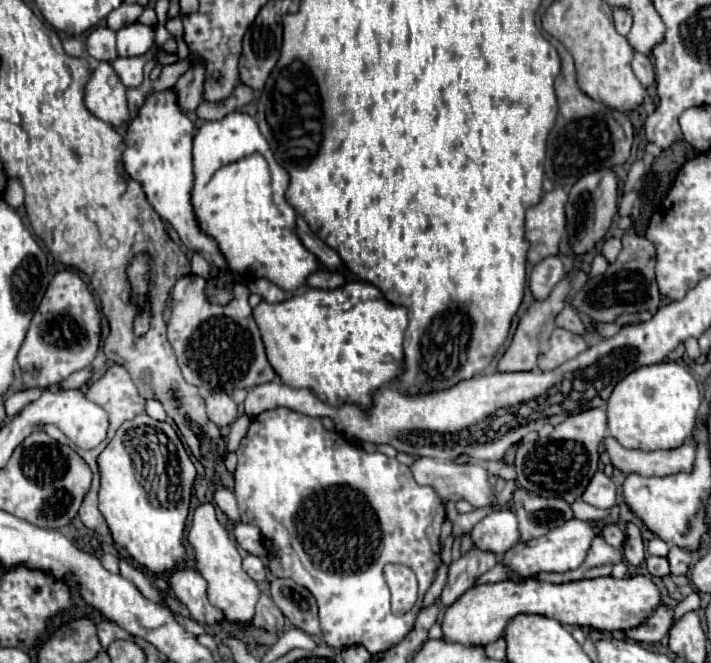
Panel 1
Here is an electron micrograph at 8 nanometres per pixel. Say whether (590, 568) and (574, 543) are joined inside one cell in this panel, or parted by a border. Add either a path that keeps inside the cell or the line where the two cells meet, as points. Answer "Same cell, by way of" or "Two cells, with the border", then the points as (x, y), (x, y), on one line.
Two cells, with the border (537, 576), (542, 572), (562, 573), (577, 569), (587, 558), (592, 542), (599, 534)

